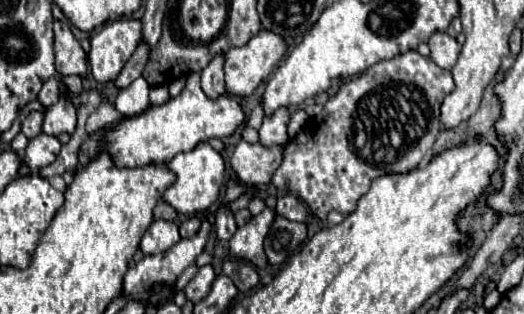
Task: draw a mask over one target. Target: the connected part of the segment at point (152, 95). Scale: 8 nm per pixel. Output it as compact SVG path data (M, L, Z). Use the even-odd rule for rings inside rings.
M158 85L157 87L151 87L149 93L150 103L157 105L166 102L169 98L169 91L167 85Z

